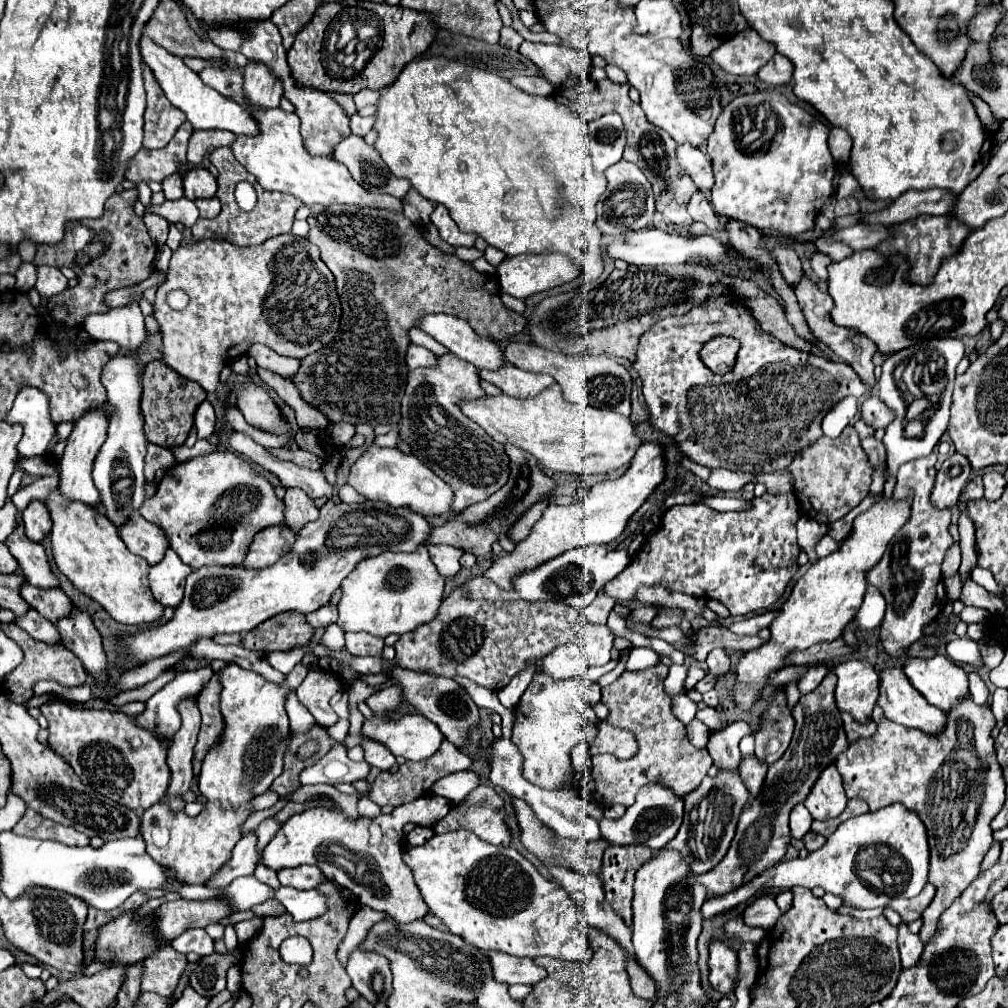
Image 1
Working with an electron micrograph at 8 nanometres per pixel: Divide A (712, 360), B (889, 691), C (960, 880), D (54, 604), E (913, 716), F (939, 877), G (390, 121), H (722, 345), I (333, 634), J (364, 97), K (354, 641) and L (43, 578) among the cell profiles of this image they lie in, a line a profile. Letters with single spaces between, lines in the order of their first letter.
A H
B E
C F
D
G
I
J
K
L

